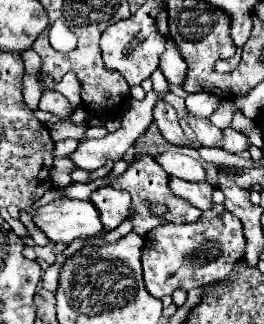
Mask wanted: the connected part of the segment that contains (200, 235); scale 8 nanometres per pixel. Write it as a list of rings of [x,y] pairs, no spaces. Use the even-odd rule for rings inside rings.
[[[213,206],[209,212],[203,212],[197,224],[161,224],[145,236],[143,248],[143,278],[145,288],[151,296],[163,298],[171,296],[173,290],[193,290],[211,282],[223,280],[245,256],[245,236],[243,224],[233,216],[225,206]]]

